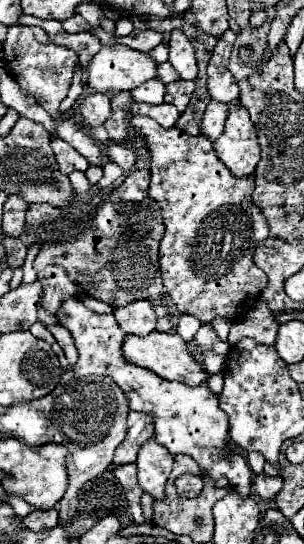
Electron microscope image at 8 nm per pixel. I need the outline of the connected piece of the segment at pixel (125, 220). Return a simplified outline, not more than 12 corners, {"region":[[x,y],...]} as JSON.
{"region":[[131,172],[89,226],[41,248],[85,294],[179,312],[159,274],[161,210]]}

